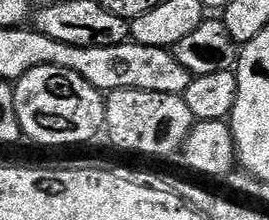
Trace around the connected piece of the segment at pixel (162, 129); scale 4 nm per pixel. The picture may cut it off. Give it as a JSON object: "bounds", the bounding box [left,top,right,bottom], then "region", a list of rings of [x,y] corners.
{"bounds":[103,90,197,156],"region":[[[117,90],[106,93],[103,122],[105,136],[107,132],[107,140],[113,147],[123,152],[136,152],[139,156],[171,156],[182,149],[197,121],[183,97],[177,94]]]}

